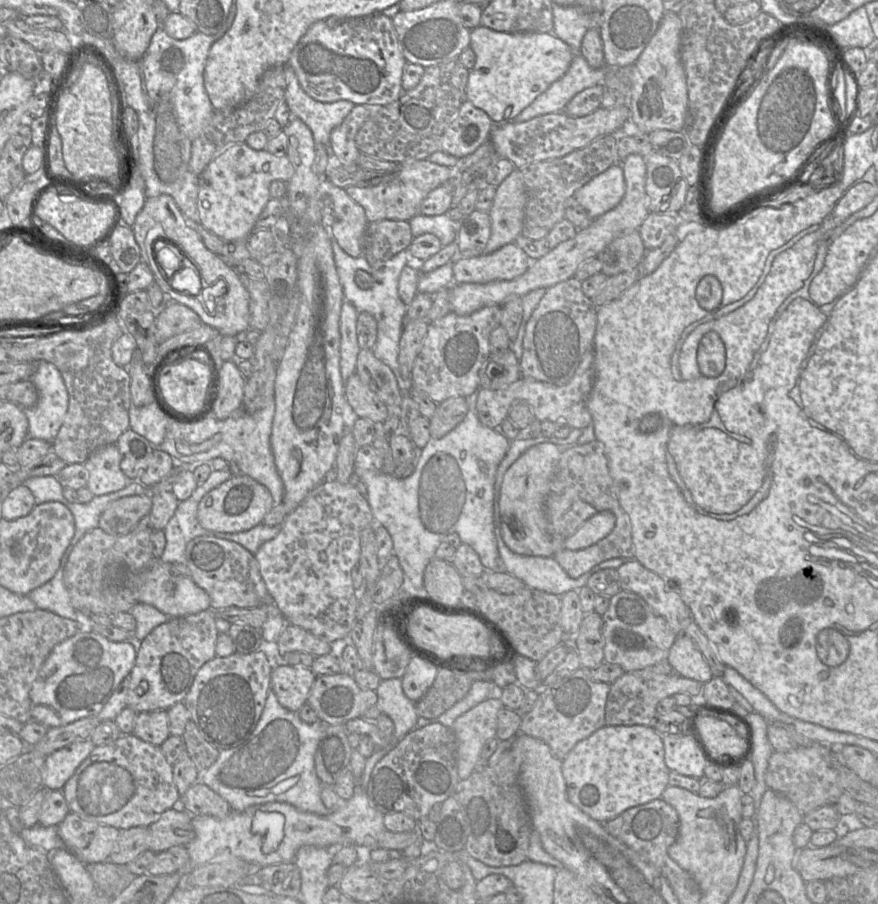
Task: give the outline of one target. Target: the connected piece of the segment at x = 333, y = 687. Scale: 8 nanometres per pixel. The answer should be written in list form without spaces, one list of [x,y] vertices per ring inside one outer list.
[[[344,673],[317,676],[307,703],[324,725],[339,725],[360,718],[377,704],[374,690],[362,689]]]

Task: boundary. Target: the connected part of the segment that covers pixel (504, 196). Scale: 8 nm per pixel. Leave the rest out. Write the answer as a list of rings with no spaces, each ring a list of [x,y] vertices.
[[[516,168],[496,187],[489,217],[491,235],[484,254],[490,254],[506,244],[514,243],[522,234],[526,205],[526,188],[521,170]]]

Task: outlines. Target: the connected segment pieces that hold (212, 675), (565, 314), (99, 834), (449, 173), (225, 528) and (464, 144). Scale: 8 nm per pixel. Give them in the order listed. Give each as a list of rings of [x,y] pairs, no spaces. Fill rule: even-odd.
[[[262,651],[215,656],[202,665],[183,702],[191,714],[191,720],[210,745],[223,751],[247,740],[262,715],[271,689],[271,672],[268,658]]]
[[[576,277],[546,289],[526,325],[523,352],[520,359],[521,378],[564,385],[574,375],[587,350],[594,349],[597,311],[592,299],[582,291]]]
[[[73,812],[57,828],[65,847],[85,865],[107,861],[121,832],[118,828],[86,820]]]
[[[428,159],[406,161],[398,165],[388,181],[373,187],[350,186],[345,190],[353,201],[363,207],[369,223],[384,219],[409,221],[421,215],[420,205],[431,191],[457,175],[458,169],[454,166],[439,165]]]
[[[234,474],[200,500],[197,519],[200,525],[208,531],[238,533],[261,524],[273,506],[273,498],[264,485],[247,475]]]
[[[466,100],[443,134],[441,151],[464,158],[489,140],[493,128],[487,113]]]

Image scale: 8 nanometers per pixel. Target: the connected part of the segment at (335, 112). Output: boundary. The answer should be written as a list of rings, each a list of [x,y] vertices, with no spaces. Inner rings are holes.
[[[288,64],[283,66],[286,79],[284,101],[292,117],[301,119],[311,130],[314,141],[326,147],[328,157],[333,156],[330,134],[343,122],[355,104],[348,100],[324,103],[311,98],[302,89],[292,67]]]

